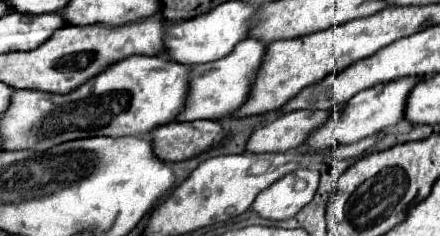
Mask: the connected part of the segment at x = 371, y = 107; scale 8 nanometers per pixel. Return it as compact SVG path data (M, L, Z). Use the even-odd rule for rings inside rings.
M401 78L359 92L343 106L343 110L339 110L339 114L335 114L335 118L331 118L331 122L327 122L327 126L323 126L323 130L315 130L315 134L311 134L311 138L303 142L301 150L317 150L317 146L335 146L335 142L357 142L359 138L367 138L367 134L377 134L379 130L397 126L403 120L407 96L419 80L421 78Z

